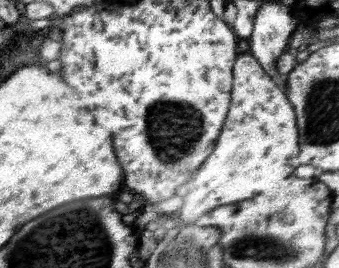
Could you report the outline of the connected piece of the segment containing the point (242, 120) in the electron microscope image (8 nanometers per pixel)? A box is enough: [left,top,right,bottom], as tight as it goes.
[178,54,301,226]

